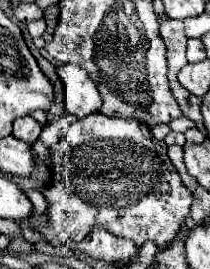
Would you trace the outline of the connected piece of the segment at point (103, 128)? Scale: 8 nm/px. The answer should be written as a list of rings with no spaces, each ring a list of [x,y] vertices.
[[[102,113],[76,119],[70,125],[64,141],[56,143],[50,149],[50,161],[52,179],[48,185],[40,187],[40,193],[48,201],[44,225],[40,225],[36,213],[32,213],[26,225],[40,231],[40,235],[54,249],[60,249],[60,245],[68,245],[68,241],[84,241],[92,227],[104,227],[116,237],[134,241],[136,247],[140,247],[144,241],[152,241],[160,251],[164,251],[176,239],[178,231],[190,215],[190,205],[194,197],[192,191],[184,187],[176,167],[168,159],[168,145],[164,141],[156,141],[150,127],[142,125],[140,121],[106,117]]]

